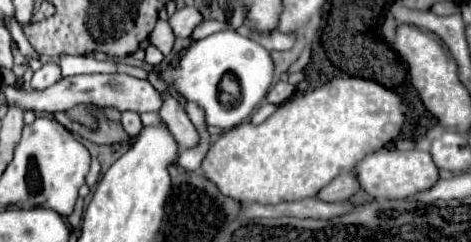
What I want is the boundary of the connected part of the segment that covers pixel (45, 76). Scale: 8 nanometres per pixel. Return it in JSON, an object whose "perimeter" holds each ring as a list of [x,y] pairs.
{"perimeter":[[[46,63],[42,65],[42,69],[38,69],[32,79],[30,79],[30,85],[36,89],[36,91],[44,91],[46,87],[54,85],[58,79],[60,79],[60,67],[56,63]]]}

